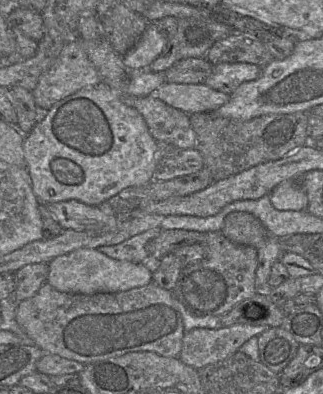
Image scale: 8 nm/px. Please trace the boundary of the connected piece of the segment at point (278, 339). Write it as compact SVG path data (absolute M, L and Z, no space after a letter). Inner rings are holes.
M270 327L258 336L260 362L276 374L290 363L300 344L283 327Z

